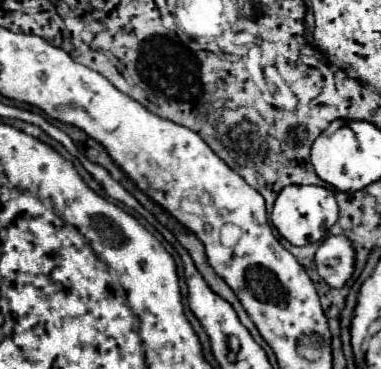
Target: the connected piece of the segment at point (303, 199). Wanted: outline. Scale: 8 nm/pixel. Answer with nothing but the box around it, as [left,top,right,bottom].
[271,186,339,246]

